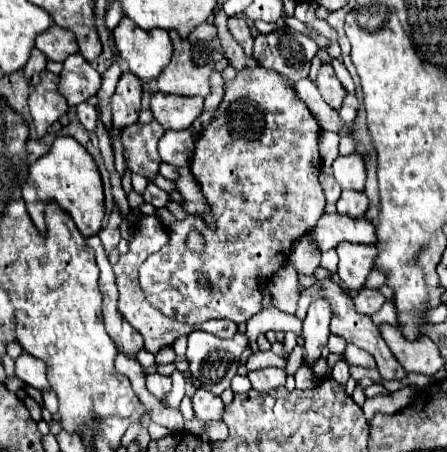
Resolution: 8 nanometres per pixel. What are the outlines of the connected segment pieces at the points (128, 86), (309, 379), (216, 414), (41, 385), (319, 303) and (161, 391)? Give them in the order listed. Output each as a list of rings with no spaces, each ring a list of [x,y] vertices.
[[[122,73],[114,95],[110,97],[112,109],[112,127],[116,131],[138,121],[140,115],[140,99],[142,99],[142,83],[134,79],[132,73]]]
[[[303,364],[294,375],[296,382],[296,389],[306,390],[312,389],[316,386],[314,377],[310,369]]]
[[[202,387],[196,389],[192,397],[192,407],[194,413],[200,421],[210,421],[210,419],[220,419],[224,413],[224,403],[220,397],[212,395],[210,391],[204,391]]]
[[[22,353],[16,359],[16,377],[22,379],[26,385],[32,385],[36,389],[48,389],[48,381],[46,381],[46,365],[42,365],[42,361],[38,361],[32,355]]]
[[[316,299],[310,303],[308,315],[306,315],[304,327],[302,327],[306,359],[310,363],[320,357],[320,351],[328,341],[330,317],[332,317],[332,311],[330,311],[330,303],[326,299]]]
[[[150,373],[146,377],[146,387],[148,387],[148,391],[156,399],[164,399],[170,393],[170,389],[172,389],[172,379],[170,377],[164,377],[160,373]]]

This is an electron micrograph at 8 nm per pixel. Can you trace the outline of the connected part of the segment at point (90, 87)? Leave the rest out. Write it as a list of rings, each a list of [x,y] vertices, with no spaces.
[[[74,53],[64,61],[64,69],[60,73],[58,91],[64,95],[70,107],[86,101],[90,95],[96,95],[100,89],[100,73],[82,59],[82,55]]]

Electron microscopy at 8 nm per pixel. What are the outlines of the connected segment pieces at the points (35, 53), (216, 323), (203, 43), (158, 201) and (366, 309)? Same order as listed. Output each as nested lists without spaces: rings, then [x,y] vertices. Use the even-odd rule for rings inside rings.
[[[32,49],[28,63],[22,67],[22,73],[26,75],[26,81],[28,81],[32,87],[40,81],[40,73],[44,71],[44,67],[46,67],[46,57],[44,57],[38,49]]]
[[[210,319],[210,321],[202,323],[202,325],[200,325],[200,329],[202,329],[202,331],[206,331],[206,333],[212,333],[212,335],[216,335],[216,337],[228,339],[230,335],[234,335],[234,333],[236,333],[236,329],[238,329],[238,327],[236,327],[232,321],[224,321],[224,319]]]
[[[202,23],[186,39],[180,39],[176,33],[172,33],[172,45],[174,45],[172,59],[156,79],[158,91],[168,95],[182,95],[182,97],[206,97],[210,93],[208,77],[214,69],[214,63],[222,57],[222,53],[218,51],[216,27],[212,23]]]
[[[150,183],[148,187],[146,187],[146,191],[142,193],[142,197],[144,197],[144,201],[148,201],[148,203],[152,203],[156,209],[160,209],[160,207],[164,207],[168,201],[170,201],[170,197],[168,197],[168,193],[166,191],[162,191],[160,187],[156,187],[154,183]]]
[[[362,289],[362,291],[358,291],[356,297],[354,297],[354,309],[356,309],[358,313],[372,315],[372,313],[376,313],[376,311],[382,307],[384,301],[386,301],[386,299],[384,299],[384,295],[382,295],[378,289]]]

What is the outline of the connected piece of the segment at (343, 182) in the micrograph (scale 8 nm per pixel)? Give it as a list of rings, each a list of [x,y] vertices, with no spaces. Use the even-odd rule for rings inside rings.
[[[352,153],[346,157],[338,157],[332,163],[334,169],[334,179],[342,189],[352,189],[352,191],[362,191],[364,189],[364,181],[366,181],[366,169],[364,169],[364,161],[362,155]]]

